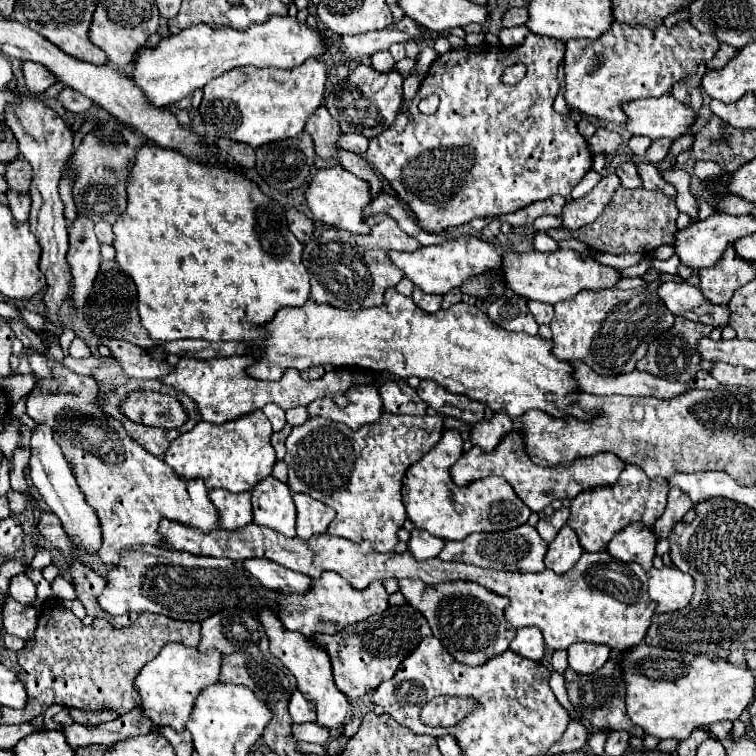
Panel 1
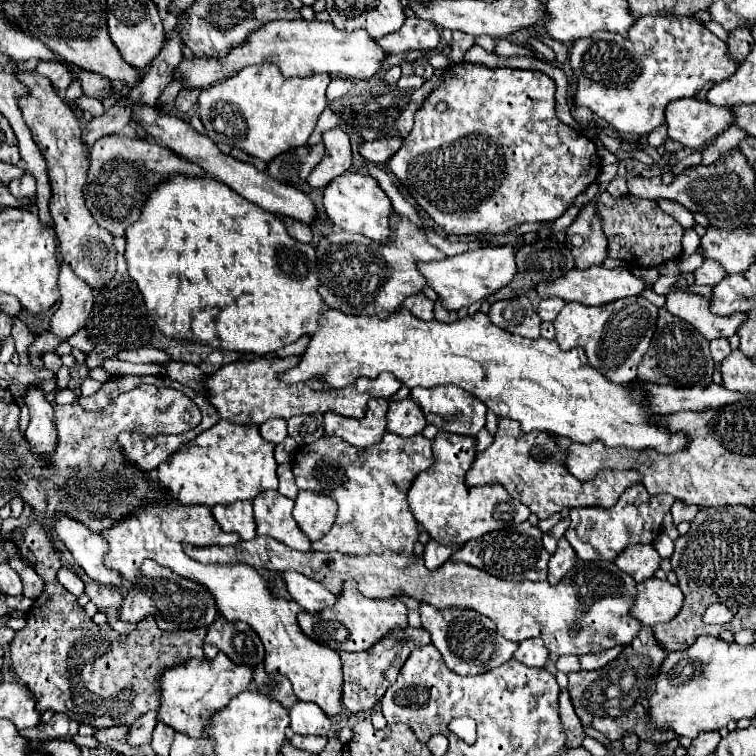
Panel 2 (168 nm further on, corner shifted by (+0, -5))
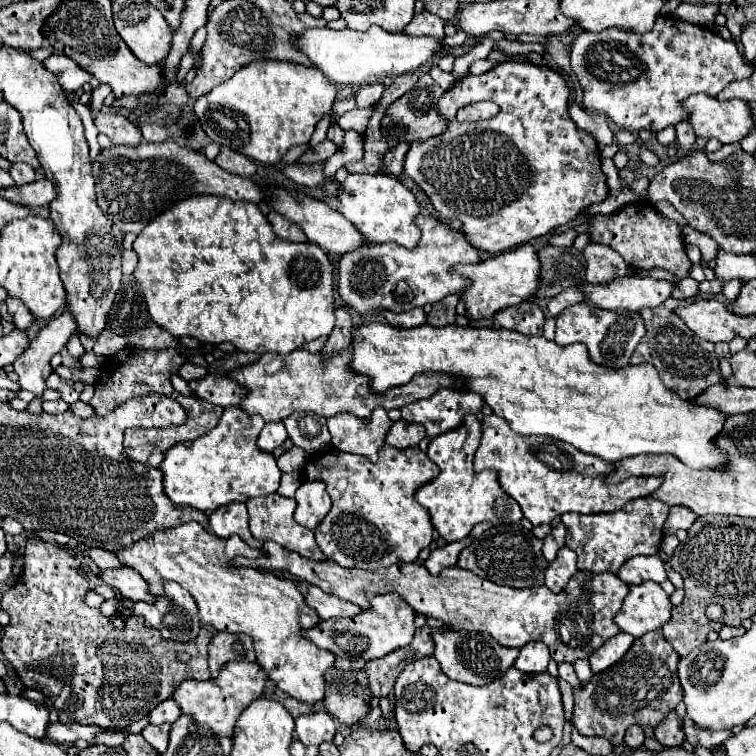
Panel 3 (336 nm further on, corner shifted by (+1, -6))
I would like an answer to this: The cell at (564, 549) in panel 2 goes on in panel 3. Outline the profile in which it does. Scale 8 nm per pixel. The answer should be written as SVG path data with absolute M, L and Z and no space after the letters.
M564 546L558 552L556 560L546 568L544 586L548 586L552 592L562 592L574 574L576 574L576 552Z

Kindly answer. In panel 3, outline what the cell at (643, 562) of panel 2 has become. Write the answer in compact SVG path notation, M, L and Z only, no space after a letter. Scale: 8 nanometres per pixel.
M634 556L618 570L618 578L626 584L642 584L646 580L662 584L666 570L660 556Z

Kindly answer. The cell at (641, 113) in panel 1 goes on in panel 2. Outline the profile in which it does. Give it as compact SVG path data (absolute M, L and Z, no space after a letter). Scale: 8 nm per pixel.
M691 97L669 103L665 107L665 121L673 141L699 149L709 139L723 133L733 123L733 115L729 107L713 107L709 101Z

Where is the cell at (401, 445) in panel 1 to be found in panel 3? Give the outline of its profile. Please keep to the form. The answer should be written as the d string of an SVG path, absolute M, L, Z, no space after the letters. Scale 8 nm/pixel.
M386 444L376 464L336 450L312 456L306 466L306 478L324 480L332 496L328 518L314 530L320 550L342 568L380 570L398 562L414 562L434 536L430 514L416 502L414 494L436 476L438 466L420 448L396 450Z

